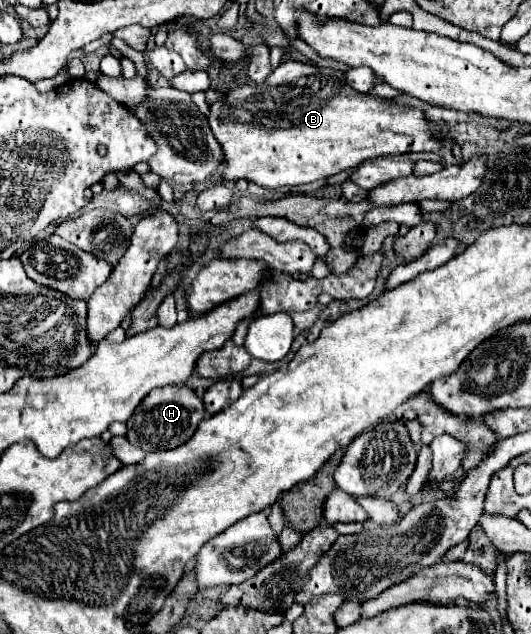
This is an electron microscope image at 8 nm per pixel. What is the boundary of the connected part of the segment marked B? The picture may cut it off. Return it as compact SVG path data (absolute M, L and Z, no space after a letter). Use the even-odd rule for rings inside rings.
M293 60L279 64L279 68L273 70L263 84L237 88L213 102L207 120L225 154L225 170L221 180L243 178L263 188L307 184L319 178L335 176L347 168L357 168L359 164L379 156L431 152L441 146L437 136L427 130L429 122L425 122L421 110L401 108L391 104L391 100L359 94L345 82L343 72Z

